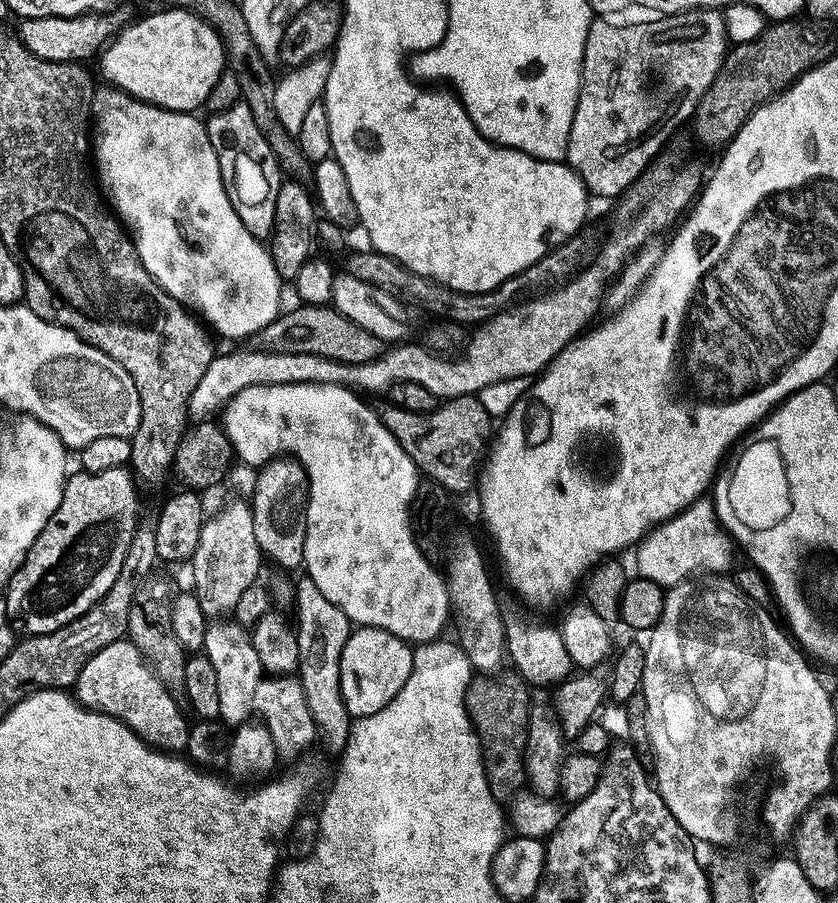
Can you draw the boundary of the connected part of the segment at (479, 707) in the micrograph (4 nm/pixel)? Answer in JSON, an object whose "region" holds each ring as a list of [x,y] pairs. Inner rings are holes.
{"region":[[[477,675],[468,688],[466,706],[476,737],[480,739],[480,749],[484,752],[484,769],[490,790],[496,800],[511,802],[525,791],[528,782],[524,755],[534,696],[528,693],[530,686],[520,675],[504,675]]]}

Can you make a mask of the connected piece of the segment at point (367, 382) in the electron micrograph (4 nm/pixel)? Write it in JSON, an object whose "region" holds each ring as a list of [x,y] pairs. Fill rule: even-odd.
{"region":[[[624,236],[616,252],[609,251],[606,258],[595,263],[583,274],[555,290],[525,299],[487,324],[477,327],[474,332],[476,337],[473,335],[467,341],[460,356],[464,357],[457,364],[448,364],[447,355],[437,354],[431,347],[423,348],[420,344],[412,344],[413,342],[391,347],[374,362],[365,364],[339,364],[312,354],[286,354],[263,350],[232,352],[229,356],[217,355],[210,370],[206,370],[206,378],[198,382],[198,390],[194,390],[190,398],[189,417],[196,422],[211,421],[217,414],[223,413],[247,388],[325,384],[351,388],[357,394],[369,392],[372,396],[380,396],[383,392],[384,395],[391,393],[392,389],[400,384],[413,384],[422,386],[422,390],[430,390],[430,394],[436,397],[437,401],[445,402],[459,396],[475,396],[487,387],[508,379],[539,377],[545,368],[549,368],[560,357],[562,350],[585,331],[584,326],[595,316],[600,304],[602,308],[605,303],[606,285],[613,279],[612,268],[619,269],[625,263],[624,256],[631,257],[633,252],[631,238]]]}

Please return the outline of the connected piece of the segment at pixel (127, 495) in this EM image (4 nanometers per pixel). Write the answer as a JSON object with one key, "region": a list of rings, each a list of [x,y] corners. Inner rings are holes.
{"region":[[[128,468],[106,470],[106,474],[81,471],[79,475],[73,475],[64,485],[62,506],[58,506],[54,518],[50,518],[46,530],[42,530],[26,562],[14,574],[12,583],[6,589],[8,616],[12,619],[12,627],[21,637],[54,634],[70,626],[98,602],[102,602],[102,598],[106,598],[106,594],[114,590],[114,582],[118,582],[118,574],[122,574],[126,554],[130,554],[130,546],[141,527],[141,489],[135,475]]]}

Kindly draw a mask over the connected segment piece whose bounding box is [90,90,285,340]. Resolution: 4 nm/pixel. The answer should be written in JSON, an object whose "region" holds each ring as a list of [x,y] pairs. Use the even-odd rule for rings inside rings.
{"region":[[[119,90],[111,91],[100,92],[97,96],[95,93],[90,100],[94,121],[94,168],[100,171],[99,183],[110,200],[112,195],[115,215],[130,229],[146,270],[167,296],[173,296],[179,304],[199,313],[217,337],[225,336],[228,340],[259,337],[280,319],[280,299],[284,296],[285,285],[271,251],[242,226],[242,218],[238,218],[226,194],[218,154],[214,154],[214,146],[210,146],[205,121],[196,120],[200,118],[187,112],[155,108]]]}

